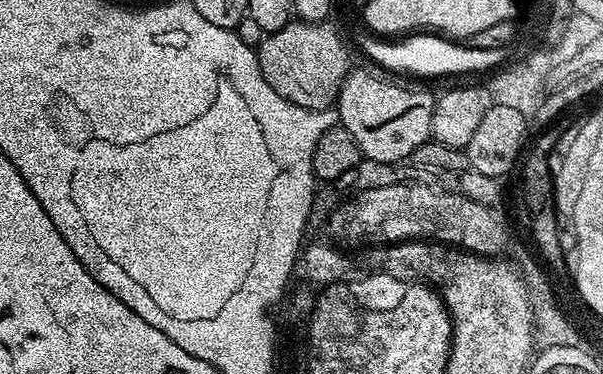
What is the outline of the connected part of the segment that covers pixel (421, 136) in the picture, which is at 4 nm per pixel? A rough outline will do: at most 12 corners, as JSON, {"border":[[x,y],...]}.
{"border":[[352,70],[338,122],[364,159],[431,139],[436,96]]}

